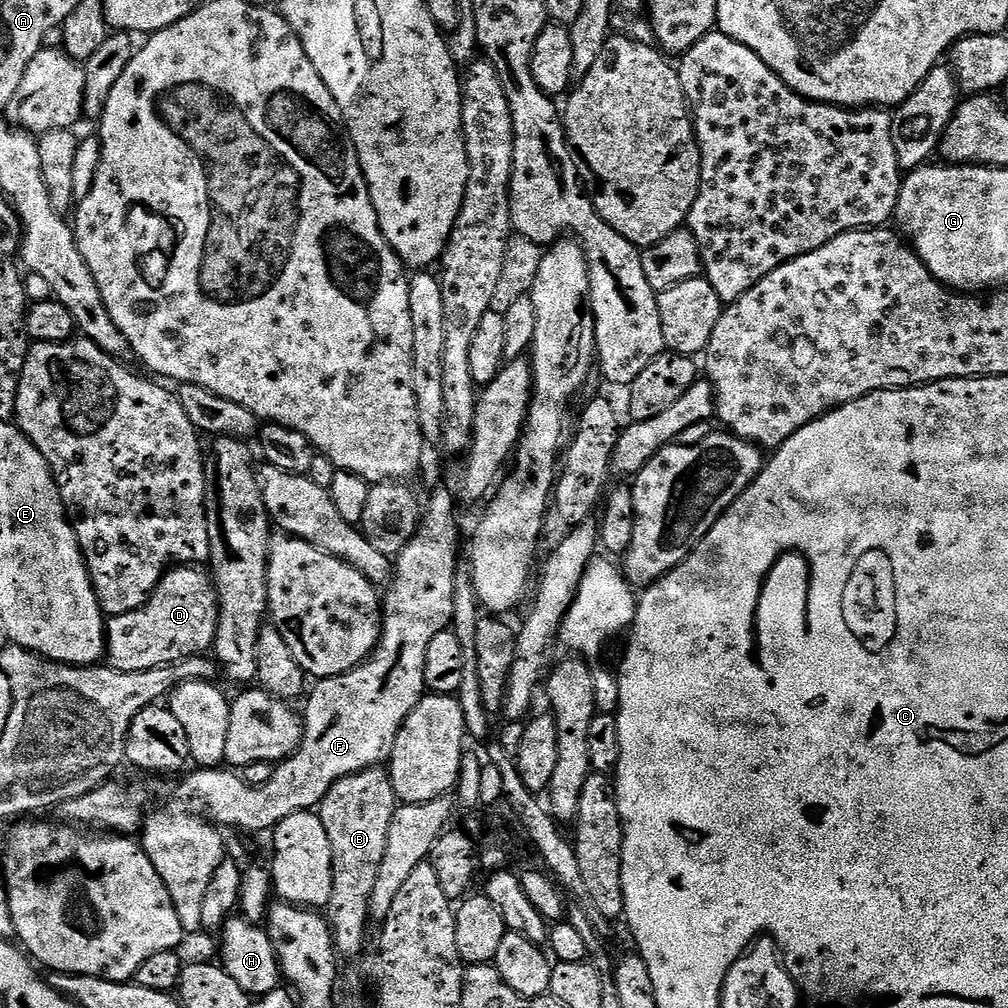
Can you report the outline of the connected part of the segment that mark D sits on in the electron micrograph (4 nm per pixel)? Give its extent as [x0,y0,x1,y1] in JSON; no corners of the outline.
[106,566,220,672]

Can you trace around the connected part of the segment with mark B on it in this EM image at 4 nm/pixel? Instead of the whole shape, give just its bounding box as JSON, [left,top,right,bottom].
[318,767,398,960]

